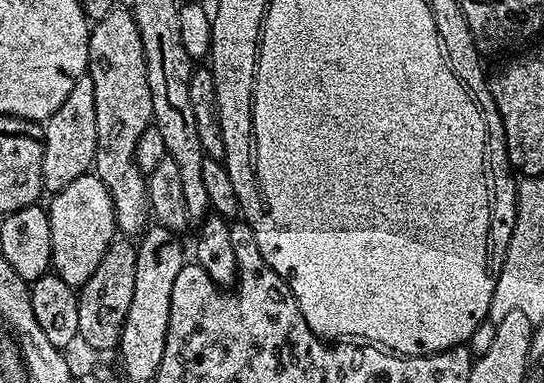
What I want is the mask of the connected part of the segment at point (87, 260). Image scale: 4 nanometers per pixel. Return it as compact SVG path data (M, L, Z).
M93 172L72 179L68 187L57 190L48 204L50 226L52 227L53 272L64 283L80 287L92 279L92 271L100 267L104 251L108 251L111 241L116 237L114 204L106 184Z

